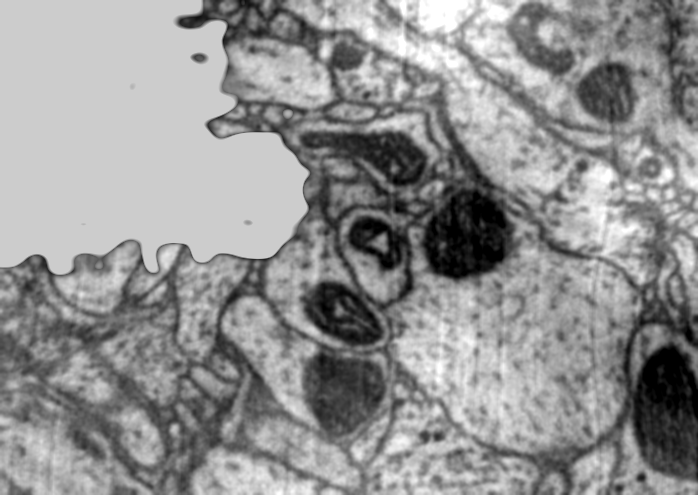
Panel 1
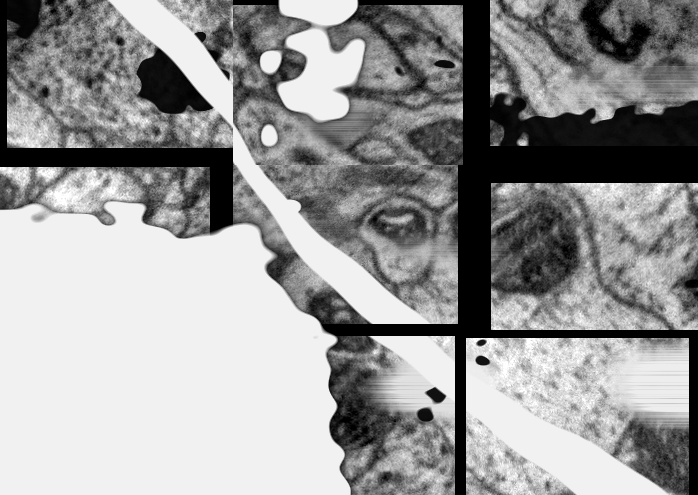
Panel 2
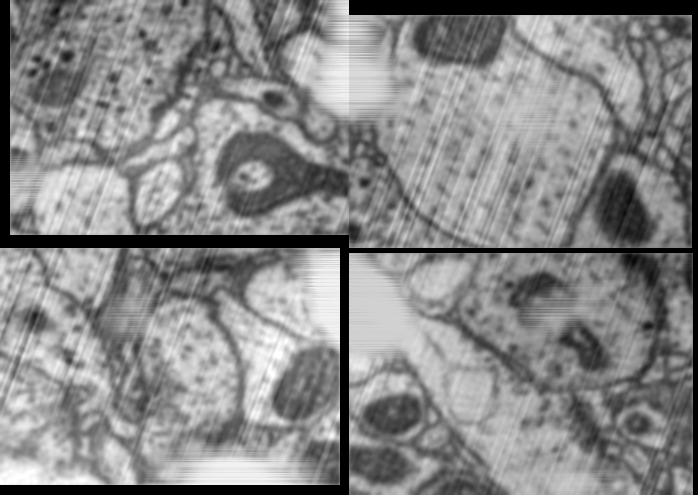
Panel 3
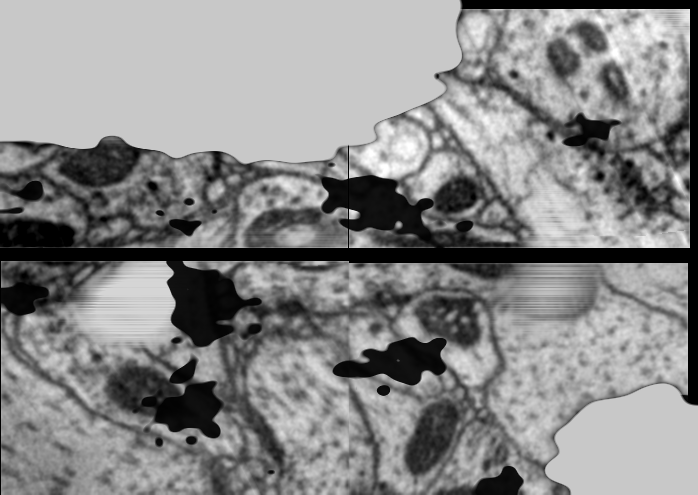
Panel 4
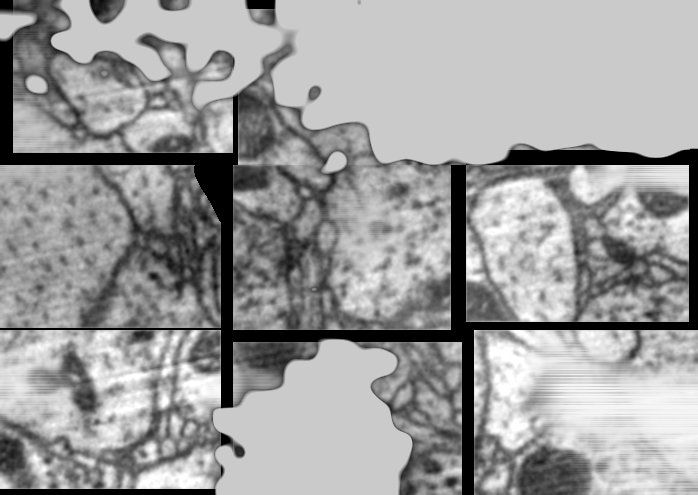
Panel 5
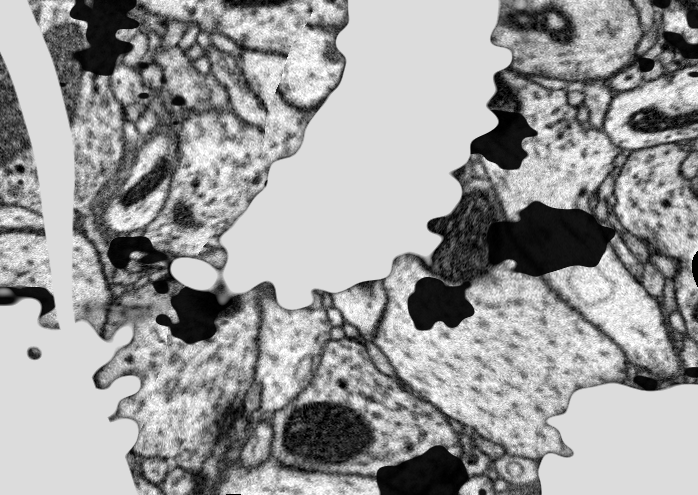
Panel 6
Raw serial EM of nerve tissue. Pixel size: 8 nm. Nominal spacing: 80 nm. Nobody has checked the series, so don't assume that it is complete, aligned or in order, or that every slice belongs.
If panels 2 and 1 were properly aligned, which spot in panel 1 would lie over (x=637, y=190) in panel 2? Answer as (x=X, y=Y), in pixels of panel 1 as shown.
(x=568, y=189)

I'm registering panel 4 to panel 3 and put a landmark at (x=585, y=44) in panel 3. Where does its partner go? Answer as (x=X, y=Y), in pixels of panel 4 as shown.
(x=672, y=283)

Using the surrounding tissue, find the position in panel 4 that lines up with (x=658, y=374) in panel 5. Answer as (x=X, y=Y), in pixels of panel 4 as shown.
(x=532, y=389)

